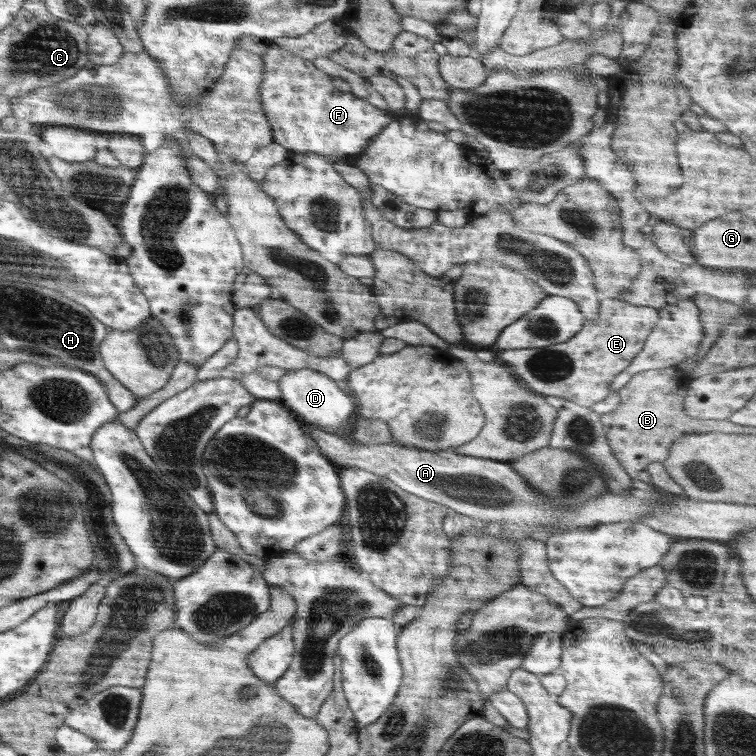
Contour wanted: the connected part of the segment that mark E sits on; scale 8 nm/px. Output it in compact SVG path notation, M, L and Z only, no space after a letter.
M601 297L597 318L585 320L580 332L570 340L552 344L544 348L518 348L496 352L496 358L513 368L514 375L528 390L535 394L559 397L578 405L591 407L606 398L609 384L614 377L632 362L632 359L643 349L647 336L659 321L659 309L649 306L634 306L624 300Z

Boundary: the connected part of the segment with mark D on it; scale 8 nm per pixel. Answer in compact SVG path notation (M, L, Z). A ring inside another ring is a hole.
M309 368L286 370L286 372L278 382L282 404L295 414L302 416L305 422L312 423L325 431L341 434L351 430L350 420L357 410L357 405L356 401L346 394L341 383Z

